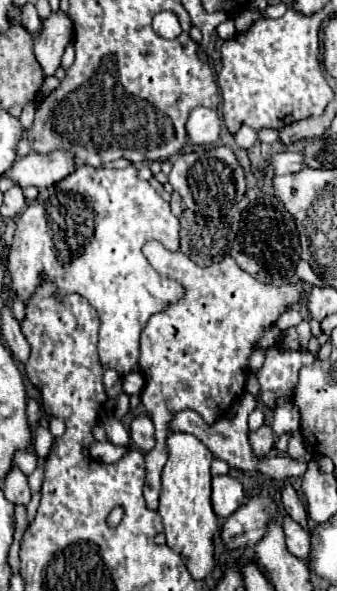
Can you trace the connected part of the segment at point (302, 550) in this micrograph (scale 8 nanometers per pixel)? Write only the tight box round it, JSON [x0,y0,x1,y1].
[284,517,310,557]

